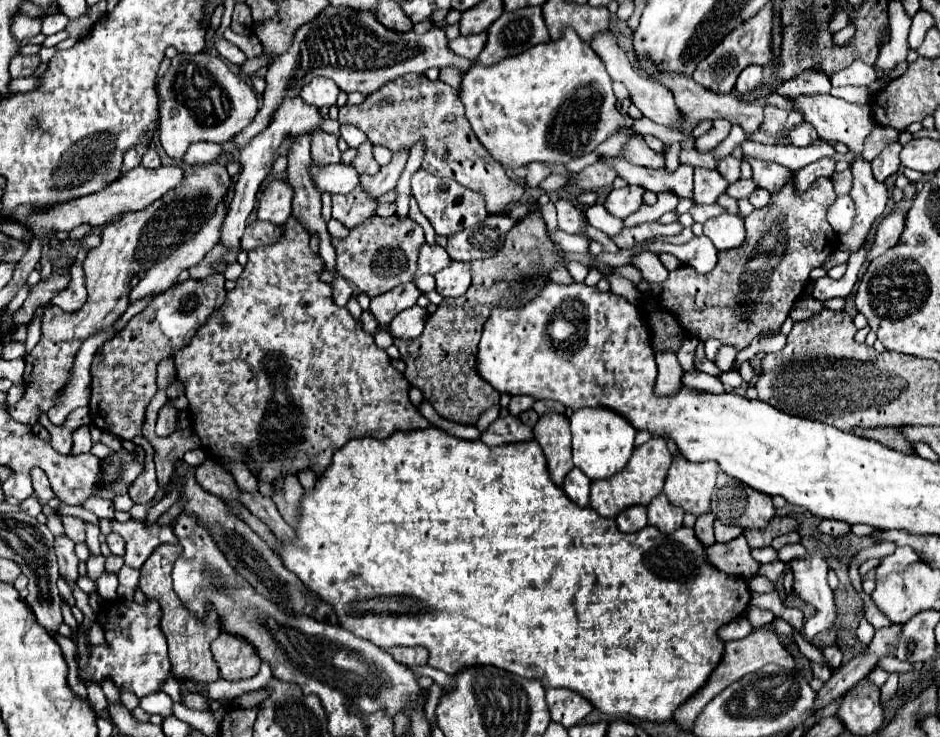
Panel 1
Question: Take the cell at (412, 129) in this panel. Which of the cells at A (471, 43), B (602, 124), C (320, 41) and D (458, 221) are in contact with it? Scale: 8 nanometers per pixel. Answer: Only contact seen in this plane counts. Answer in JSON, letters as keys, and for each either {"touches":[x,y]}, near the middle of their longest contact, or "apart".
{"A":"apart","B":{"touches":[476,135]},"C":{"touches":[396,79]},"D":{"touches":[461,183]}}

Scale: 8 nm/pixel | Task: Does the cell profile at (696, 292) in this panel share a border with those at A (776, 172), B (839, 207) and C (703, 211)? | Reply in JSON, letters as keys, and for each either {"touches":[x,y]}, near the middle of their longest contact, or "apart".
{"A":{"touches":[782,185]},"B":{"touches":[828,221]},"C":"apart"}

